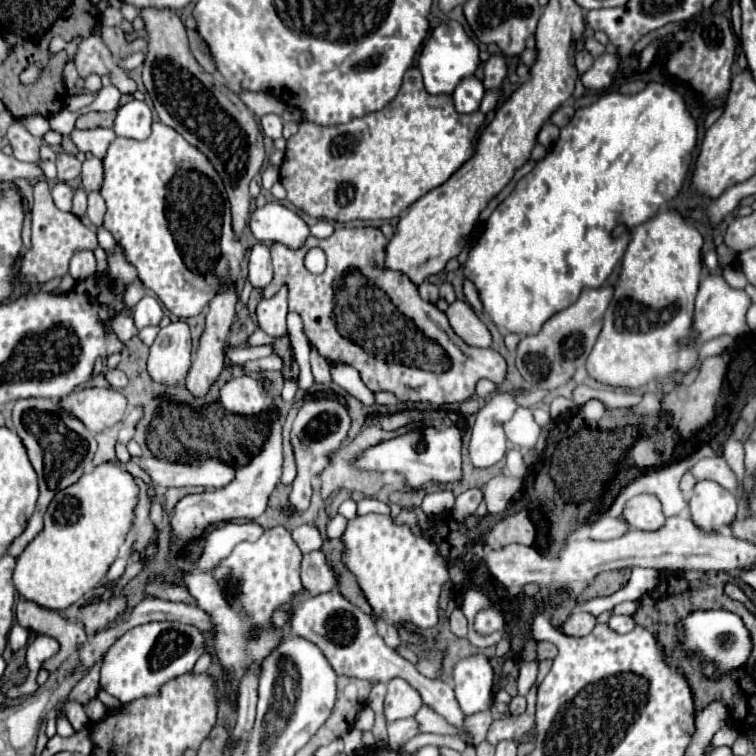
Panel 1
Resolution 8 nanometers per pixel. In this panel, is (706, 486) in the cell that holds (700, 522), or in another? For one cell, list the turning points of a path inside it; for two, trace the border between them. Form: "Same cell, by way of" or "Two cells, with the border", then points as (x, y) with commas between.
Same cell, by way of (708, 504)

